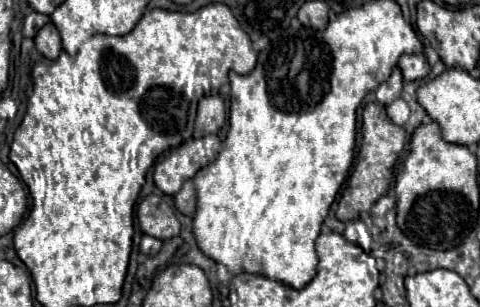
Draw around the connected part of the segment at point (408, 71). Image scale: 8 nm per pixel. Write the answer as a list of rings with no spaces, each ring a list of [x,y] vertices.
[[[403,54],[399,58],[399,68],[405,80],[419,80],[431,72],[431,66],[423,54]]]

